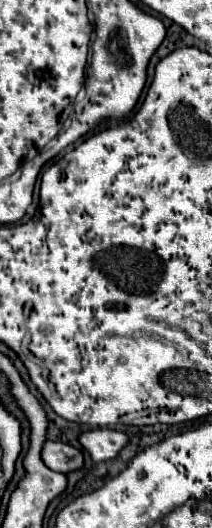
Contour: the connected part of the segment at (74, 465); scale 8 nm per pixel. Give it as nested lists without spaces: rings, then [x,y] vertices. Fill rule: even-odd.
[[[46,441],[42,447],[42,461],[60,473],[68,473],[74,469],[80,469],[84,463],[84,457],[78,449],[60,443],[60,441]]]

